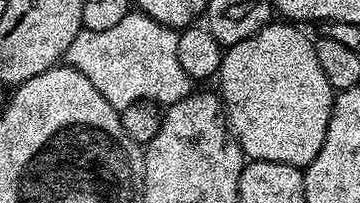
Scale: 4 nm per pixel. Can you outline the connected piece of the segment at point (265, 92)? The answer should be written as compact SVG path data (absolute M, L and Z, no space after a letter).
M268 23L261 27L249 39L230 46L223 54L223 62L217 74L217 92L223 103L223 112L227 114L227 123L240 149L252 161L272 161L306 167L321 151L325 143L325 131L331 118L333 90L325 71L321 71L321 62L317 60L315 42L302 33L295 23L275 25Z

